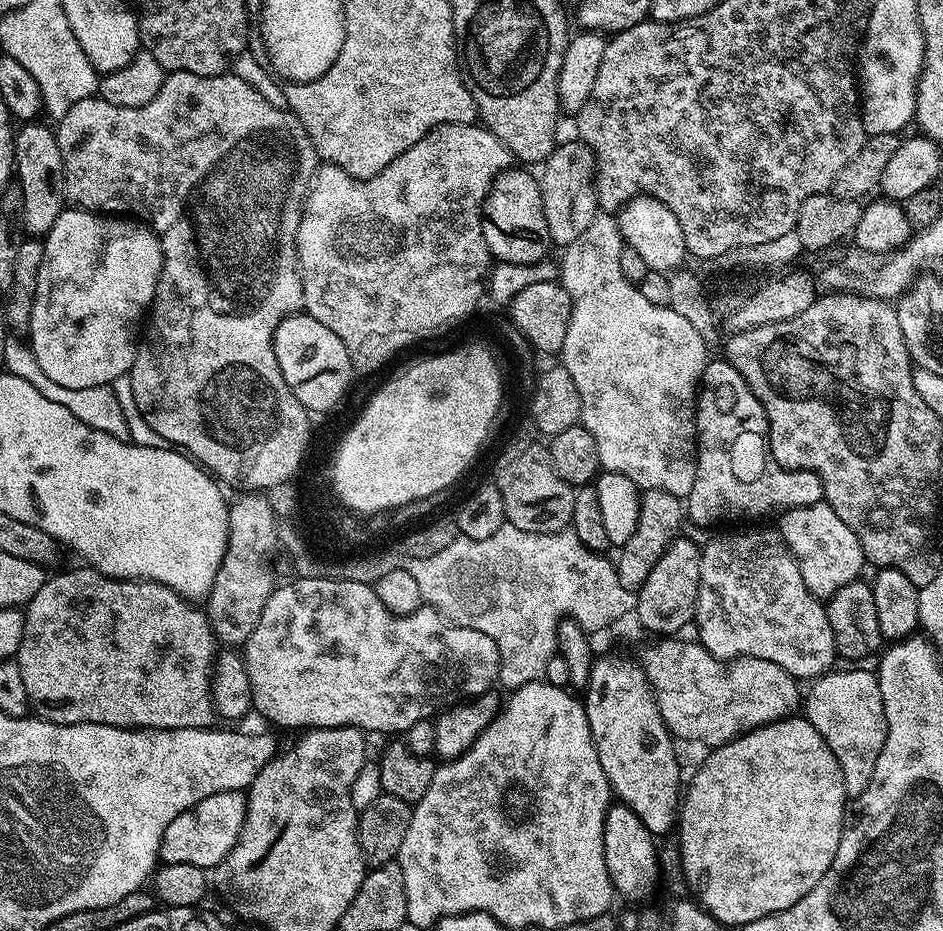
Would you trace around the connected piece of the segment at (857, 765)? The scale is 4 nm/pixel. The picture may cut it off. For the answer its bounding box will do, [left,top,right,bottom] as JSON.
[802,666,886,798]

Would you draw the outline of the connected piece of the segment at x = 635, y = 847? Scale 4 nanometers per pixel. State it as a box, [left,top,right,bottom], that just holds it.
[602,802,660,900]

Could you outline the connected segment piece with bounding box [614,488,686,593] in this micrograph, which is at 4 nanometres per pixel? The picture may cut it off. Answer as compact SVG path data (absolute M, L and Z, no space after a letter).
M653 488L641 491L640 509L638 510L638 526L634 526L634 534L630 534L630 542L626 542L619 549L620 557L615 557L618 582L626 586L626 590L639 592L642 582L654 570L654 562L662 558L666 546L681 535L680 523L686 520L686 504L681 497L674 494L666 494L666 490L654 490Z

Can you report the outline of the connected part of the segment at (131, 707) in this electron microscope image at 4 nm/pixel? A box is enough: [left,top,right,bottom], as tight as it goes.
[14,566,218,730]

